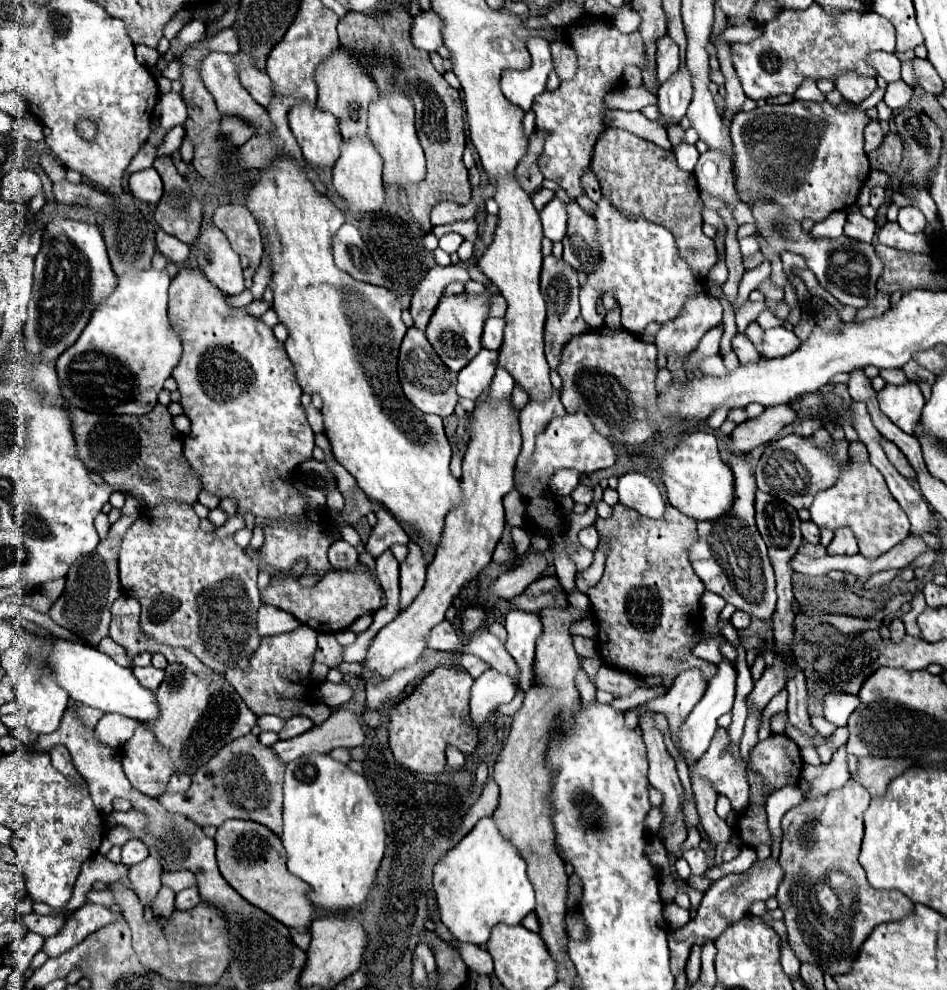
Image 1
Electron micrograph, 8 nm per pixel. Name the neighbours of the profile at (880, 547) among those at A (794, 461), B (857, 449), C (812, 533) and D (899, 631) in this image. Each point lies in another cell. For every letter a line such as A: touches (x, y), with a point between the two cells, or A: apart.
A: touches (827, 488)
B: touches (858, 462)
C: touches (815, 523)
D: apart

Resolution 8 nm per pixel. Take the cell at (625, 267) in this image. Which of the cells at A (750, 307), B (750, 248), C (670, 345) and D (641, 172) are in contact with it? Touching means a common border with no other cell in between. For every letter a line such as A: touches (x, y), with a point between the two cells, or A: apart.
A: apart
B: apart
C: touches (683, 306)
D: touches (659, 225)

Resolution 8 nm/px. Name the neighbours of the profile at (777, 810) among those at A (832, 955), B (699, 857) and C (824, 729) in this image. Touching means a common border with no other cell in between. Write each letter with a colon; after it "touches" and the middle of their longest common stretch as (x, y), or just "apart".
A: touches (781, 828)
B: apart
C: apart

